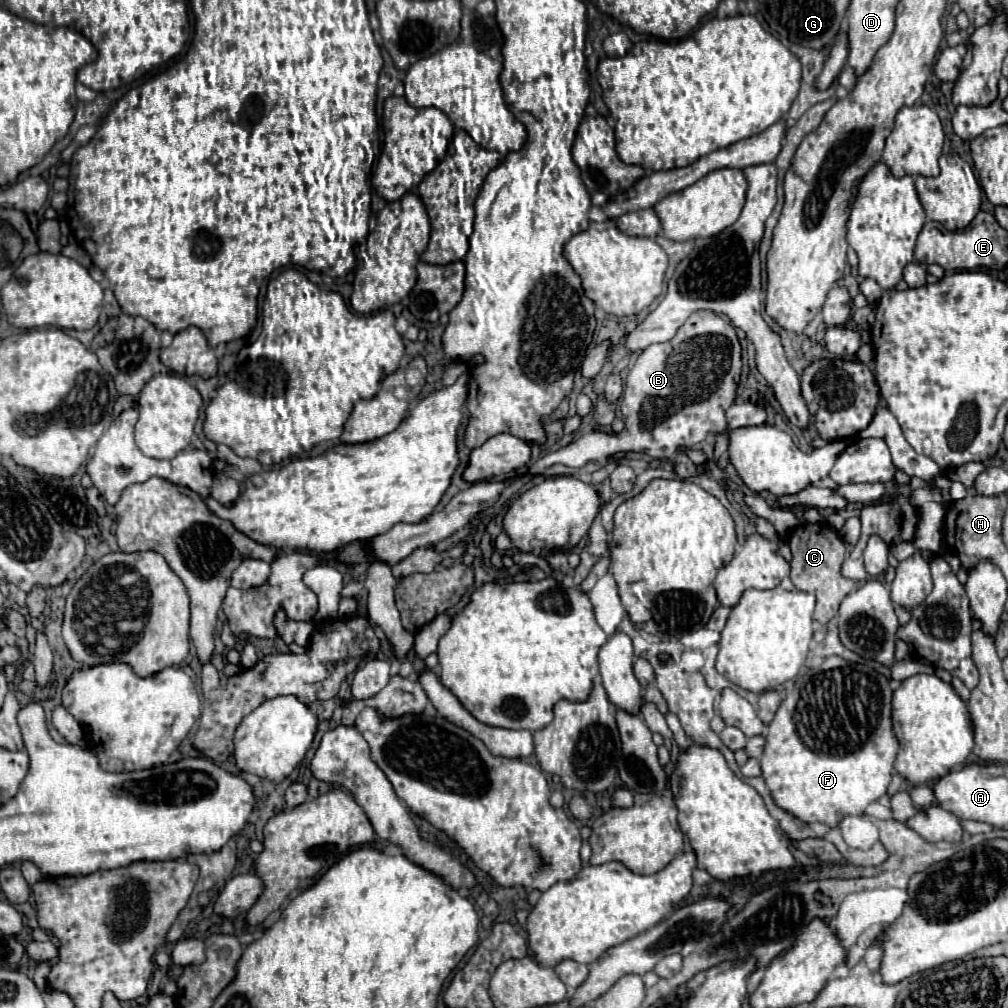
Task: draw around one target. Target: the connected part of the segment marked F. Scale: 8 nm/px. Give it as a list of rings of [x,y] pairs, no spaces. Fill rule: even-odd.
[[[828,656],[818,668],[810,668],[794,682],[792,692],[780,704],[768,730],[760,760],[762,776],[776,806],[792,812],[802,822],[822,822],[834,828],[842,816],[864,814],[868,804],[888,792],[900,742],[892,730],[892,688],[888,678],[874,668],[848,662],[840,656]]]

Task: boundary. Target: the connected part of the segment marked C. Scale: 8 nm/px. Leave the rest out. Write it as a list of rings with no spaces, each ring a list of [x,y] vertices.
[[[800,524],[790,532],[790,548],[792,548],[792,572],[790,578],[798,590],[810,592],[816,596],[816,610],[814,620],[820,624],[828,624],[836,614],[838,606],[844,600],[846,594],[850,594],[856,588],[854,580],[848,580],[840,574],[840,566],[846,556],[846,548],[838,532],[834,532],[826,524]]]

